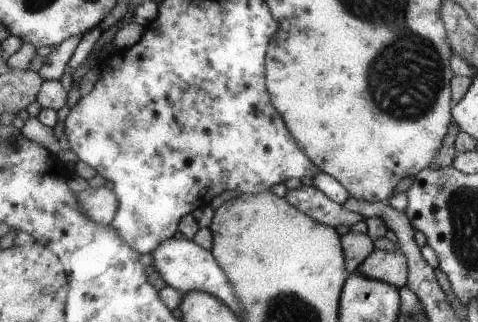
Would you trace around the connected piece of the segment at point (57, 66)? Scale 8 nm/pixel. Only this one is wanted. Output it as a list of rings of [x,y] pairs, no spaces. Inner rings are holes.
[[[71,36],[64,39],[62,43],[51,46],[51,52],[44,56],[42,65],[37,70],[37,74],[39,74],[43,81],[51,79],[60,80],[81,38],[82,36]]]

